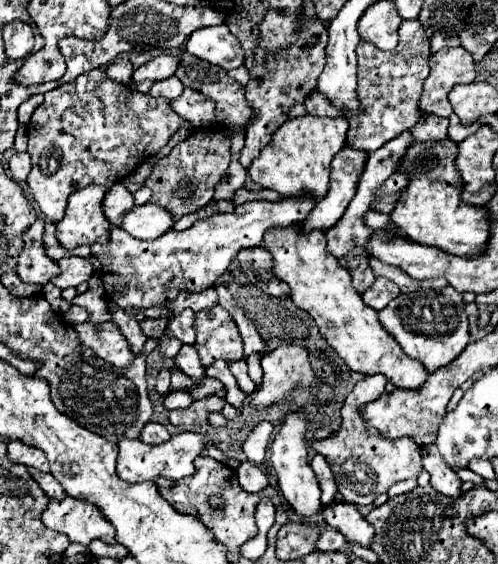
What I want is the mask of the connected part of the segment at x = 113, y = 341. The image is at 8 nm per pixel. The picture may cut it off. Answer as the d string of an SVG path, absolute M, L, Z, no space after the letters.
M114 320L94 324L94 322L82 322L74 326L80 344L88 346L98 358L110 362L116 368L124 368L134 360L134 354L128 348L128 342L120 328L114 324Z

